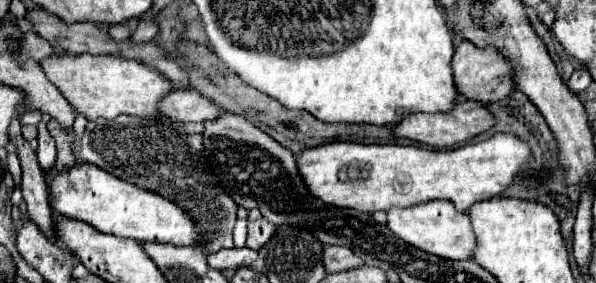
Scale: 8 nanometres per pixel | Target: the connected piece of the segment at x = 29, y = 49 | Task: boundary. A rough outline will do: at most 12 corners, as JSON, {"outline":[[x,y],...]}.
{"outline":[[34,32],[24,34],[26,58],[42,60],[60,52]]}

